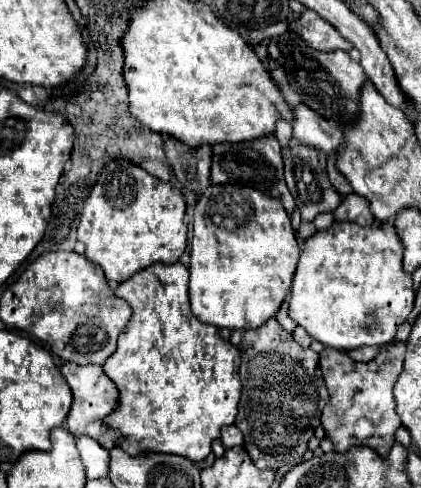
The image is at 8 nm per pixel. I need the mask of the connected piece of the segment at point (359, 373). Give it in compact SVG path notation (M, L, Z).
M397 339L389 341L387 345L381 345L379 357L367 363L357 363L337 349L325 349L321 353L319 367L323 371L325 385L331 393L331 399L321 415L321 425L325 427L339 453L345 453L349 445L367 445L379 455L389 453L391 445L395 443L395 431L401 425L399 415L395 411L393 385L403 369L403 357L405 343Z

